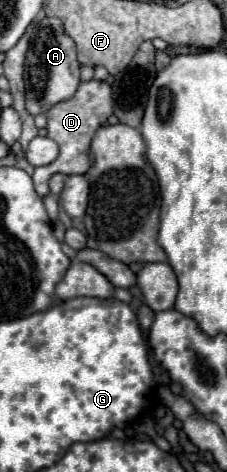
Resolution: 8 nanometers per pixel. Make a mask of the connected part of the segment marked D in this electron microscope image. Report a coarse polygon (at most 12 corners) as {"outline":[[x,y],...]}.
{"outline":[[106,82],[78,92],[46,112],[48,138],[60,154],[32,180],[48,196],[52,174],[84,174],[94,132],[112,114]]}

